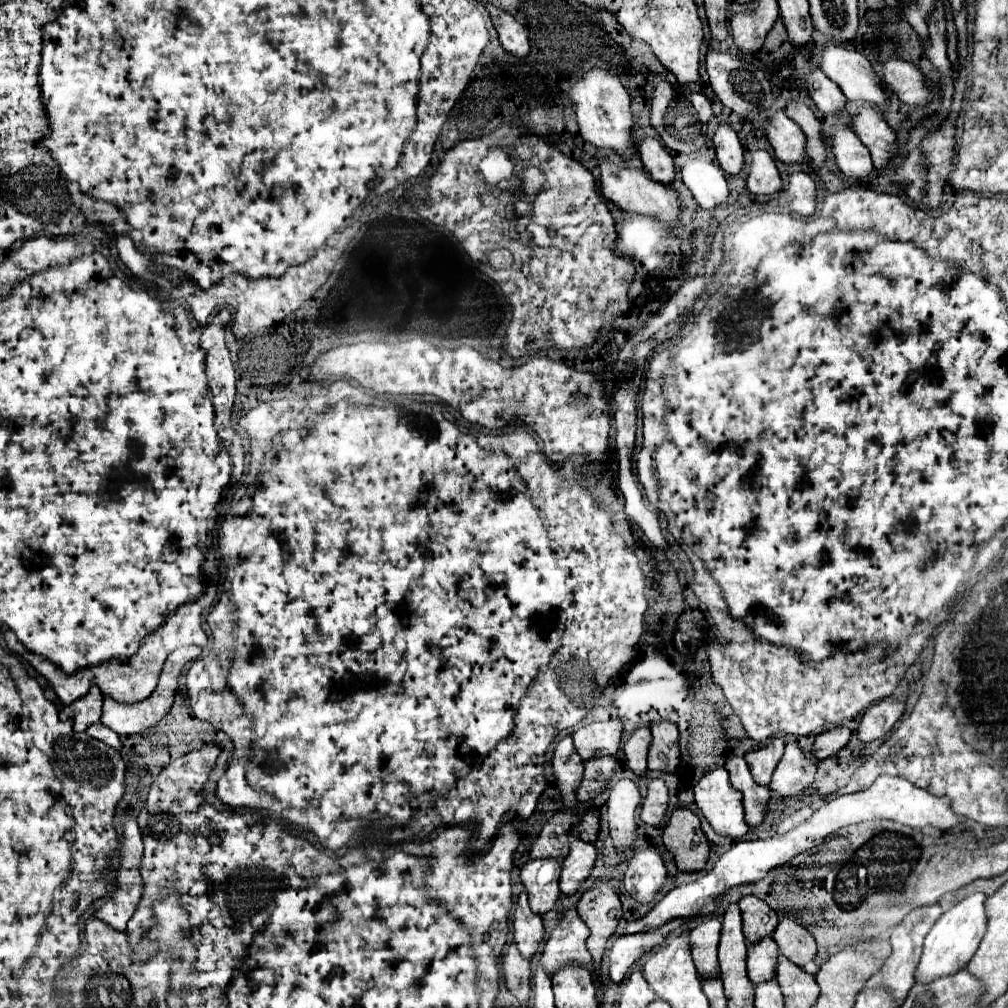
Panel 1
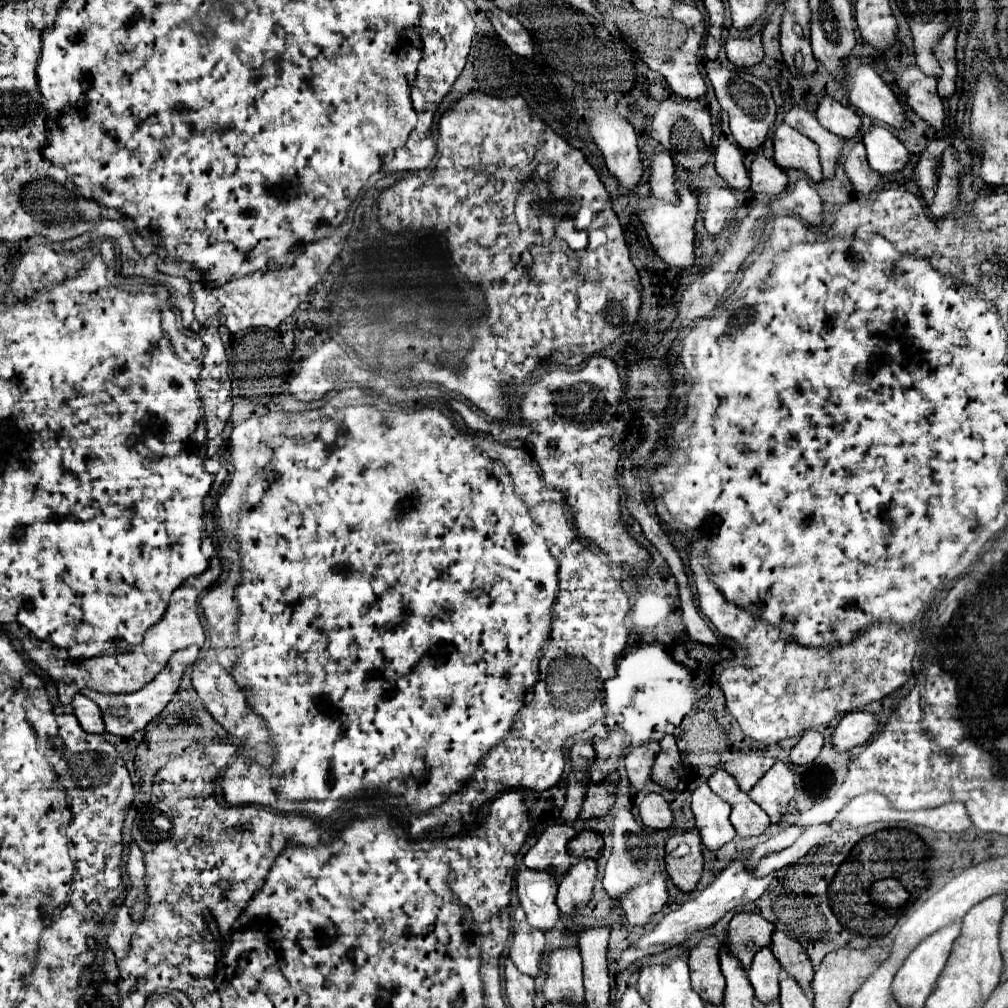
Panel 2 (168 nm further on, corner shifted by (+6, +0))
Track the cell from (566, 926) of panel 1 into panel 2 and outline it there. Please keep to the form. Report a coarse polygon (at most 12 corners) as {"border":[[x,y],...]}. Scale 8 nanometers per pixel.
{"border":[[556,949],[546,961],[546,1001],[584,1005],[578,949]]}

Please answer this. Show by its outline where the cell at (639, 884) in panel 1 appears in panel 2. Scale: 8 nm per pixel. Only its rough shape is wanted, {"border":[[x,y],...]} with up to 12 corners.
{"border":[[664,877],[638,885],[624,897],[630,925],[642,927],[666,905]]}

